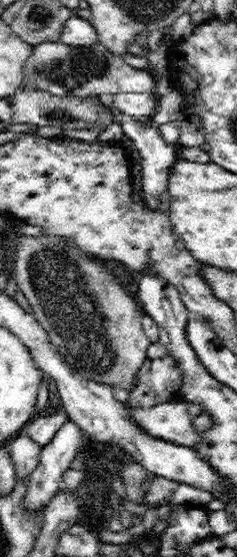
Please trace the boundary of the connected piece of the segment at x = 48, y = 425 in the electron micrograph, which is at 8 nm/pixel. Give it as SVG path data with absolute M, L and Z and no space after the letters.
M48 408L43 416L36 416L28 422L25 426L26 436L41 445L41 448L45 448L55 440L57 432L69 420L64 411Z

